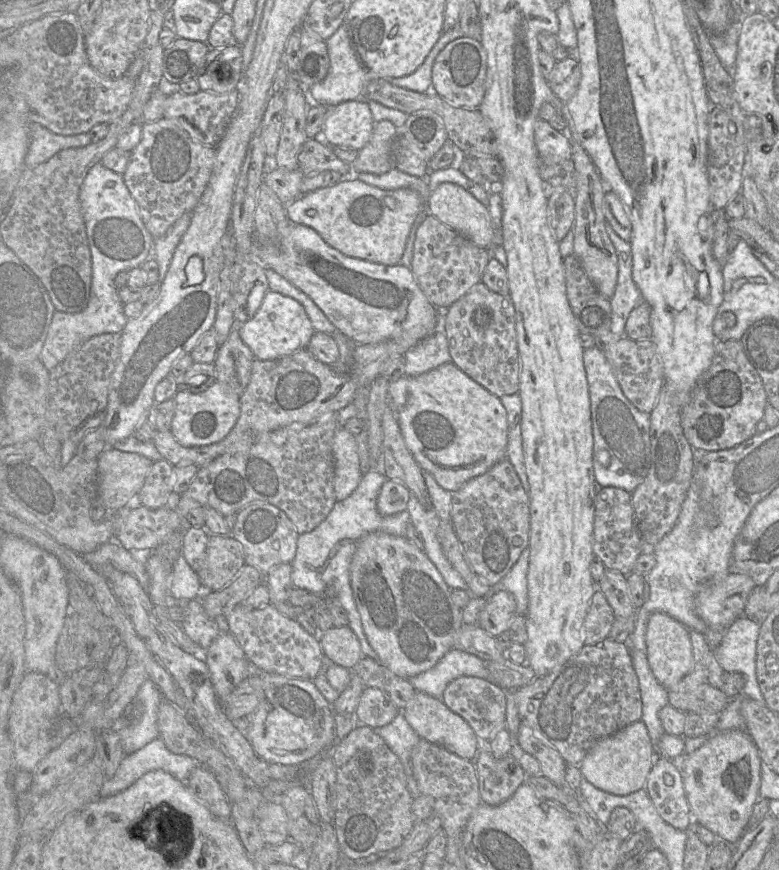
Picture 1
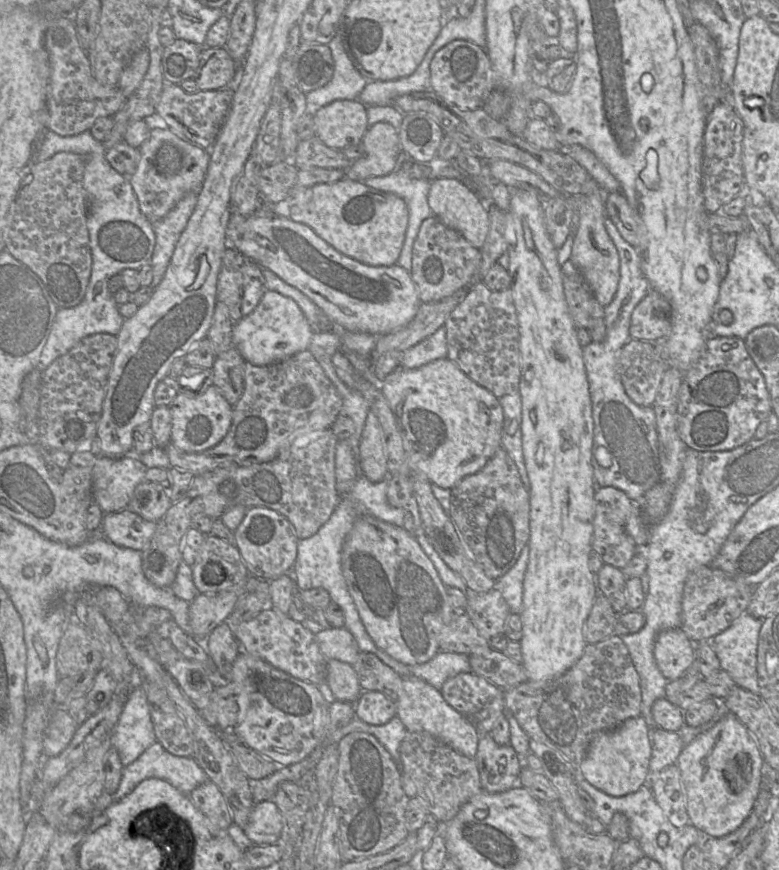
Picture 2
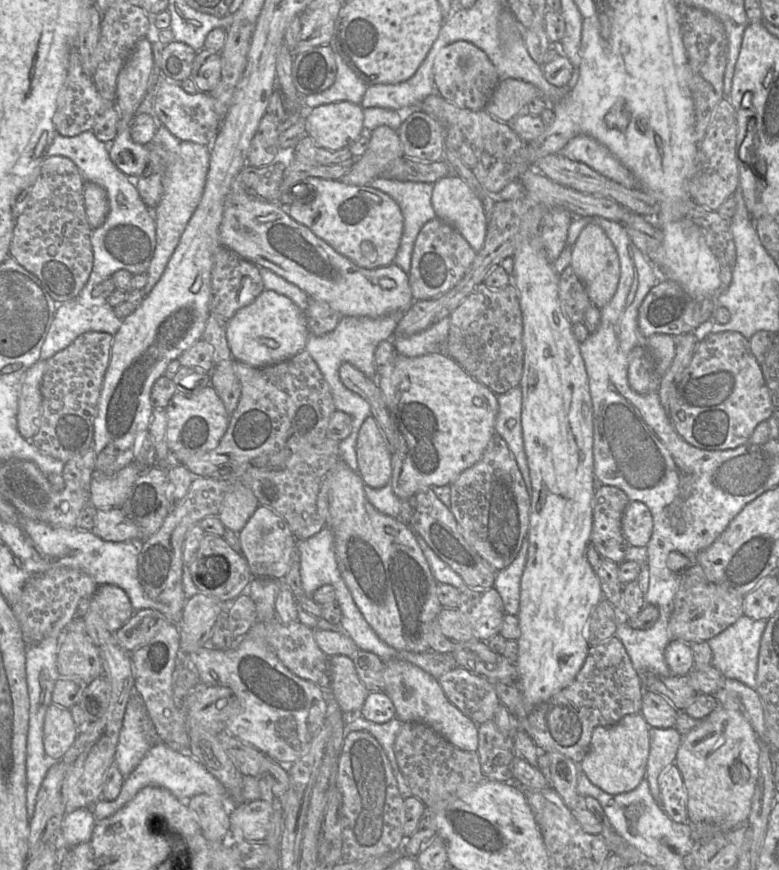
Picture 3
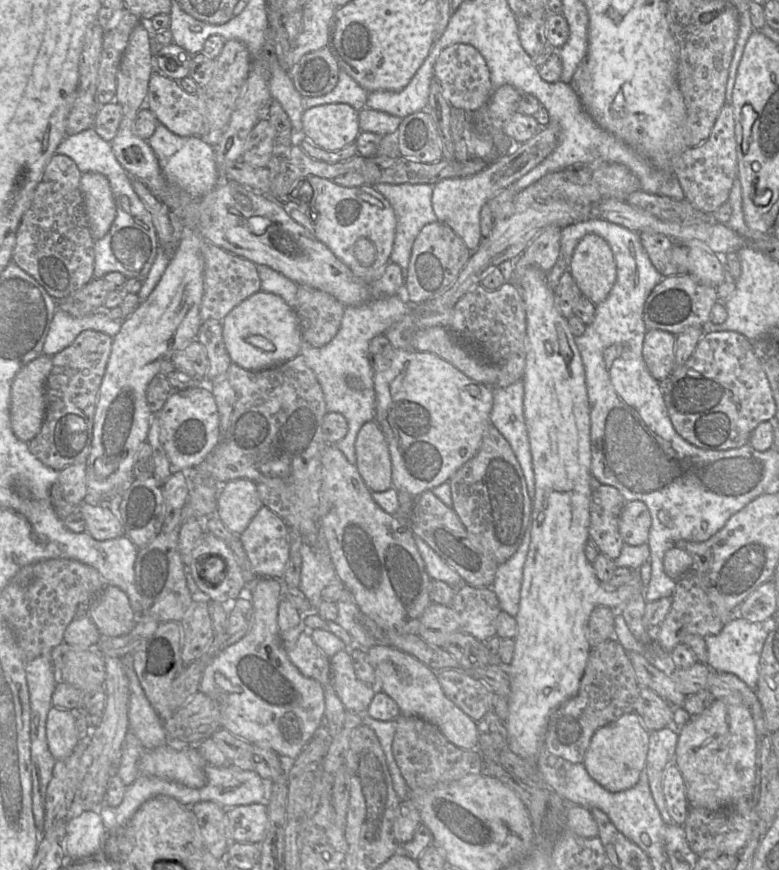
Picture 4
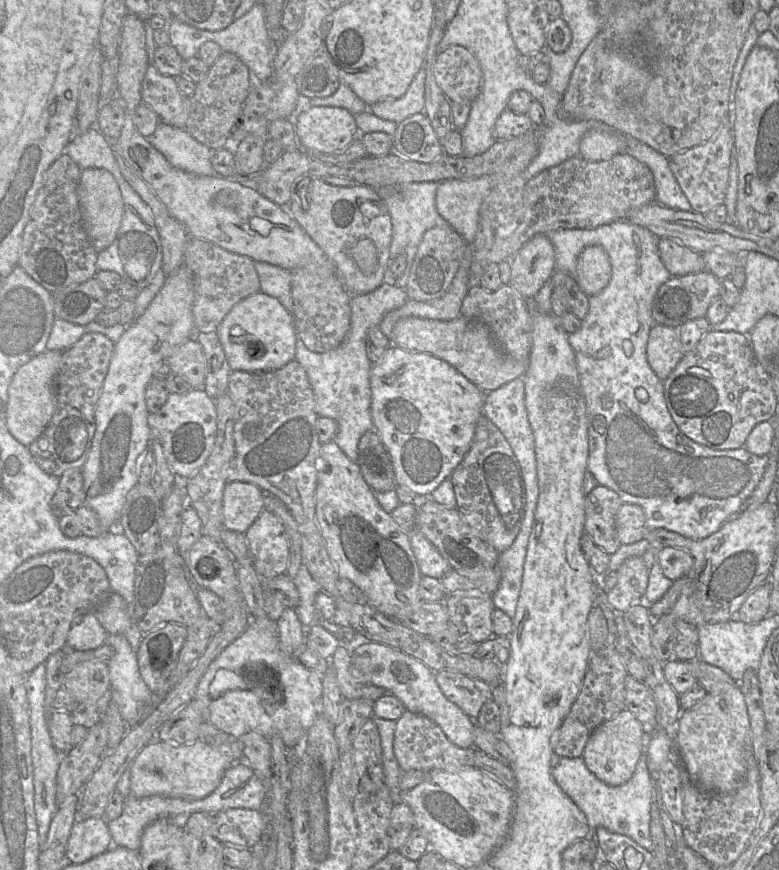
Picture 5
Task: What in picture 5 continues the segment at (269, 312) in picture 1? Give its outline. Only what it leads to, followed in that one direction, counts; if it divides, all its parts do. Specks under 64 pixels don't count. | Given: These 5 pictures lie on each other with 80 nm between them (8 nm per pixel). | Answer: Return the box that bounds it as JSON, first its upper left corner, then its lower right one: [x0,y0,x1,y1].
[215,291,297,372]

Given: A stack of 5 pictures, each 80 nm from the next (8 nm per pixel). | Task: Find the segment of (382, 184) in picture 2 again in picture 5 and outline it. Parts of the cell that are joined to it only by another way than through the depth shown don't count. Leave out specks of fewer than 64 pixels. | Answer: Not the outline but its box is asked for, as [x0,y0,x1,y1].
[384,182,450,290]

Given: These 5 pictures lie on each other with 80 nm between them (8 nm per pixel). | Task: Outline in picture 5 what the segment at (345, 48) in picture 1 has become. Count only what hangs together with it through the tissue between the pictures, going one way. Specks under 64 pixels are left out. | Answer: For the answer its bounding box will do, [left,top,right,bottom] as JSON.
[297,82,369,117]

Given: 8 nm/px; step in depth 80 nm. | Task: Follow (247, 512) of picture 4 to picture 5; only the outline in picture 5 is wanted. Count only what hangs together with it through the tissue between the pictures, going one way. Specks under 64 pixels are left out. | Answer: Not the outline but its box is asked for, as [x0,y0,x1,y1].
[223,482,264,533]

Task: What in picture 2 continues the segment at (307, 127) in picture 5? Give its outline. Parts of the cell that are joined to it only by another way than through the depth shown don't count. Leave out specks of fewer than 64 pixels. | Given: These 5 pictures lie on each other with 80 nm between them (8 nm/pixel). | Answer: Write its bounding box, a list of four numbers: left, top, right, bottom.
[310,99,369,150]

